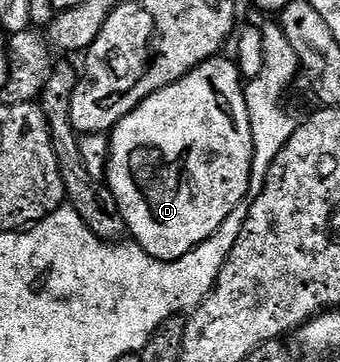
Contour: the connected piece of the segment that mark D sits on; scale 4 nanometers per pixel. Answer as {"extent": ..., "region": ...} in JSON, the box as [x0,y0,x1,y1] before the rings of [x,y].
{"extent":[105,59,254,261],"region":[[[212,59],[201,63],[191,73],[186,73],[181,80],[174,81],[169,87],[149,95],[132,113],[125,115],[116,123],[115,128],[109,134],[111,156],[107,159],[107,171],[105,184],[110,189],[117,207],[127,224],[128,234],[133,238],[134,244],[138,246],[146,256],[156,257],[159,261],[176,261],[192,253],[205,239],[209,239],[218,231],[223,223],[239,203],[243,201],[247,189],[250,187],[251,160],[254,158],[253,135],[250,133],[249,111],[246,110],[246,95],[244,93],[244,82],[239,82],[241,70],[234,60]]]}

